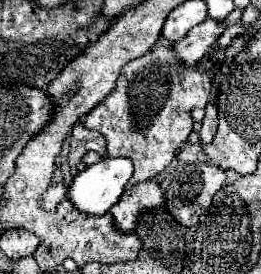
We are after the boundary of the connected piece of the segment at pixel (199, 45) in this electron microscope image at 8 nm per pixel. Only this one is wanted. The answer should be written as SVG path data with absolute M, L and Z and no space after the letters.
M207 17L207 21L203 21L199 27L191 29L191 33L187 33L187 37L173 43L173 53L175 53L175 57L179 57L179 63L195 65L201 57L205 57L209 53L209 49L213 47L213 43L217 41L217 37L223 31L225 29L219 25L219 21Z

